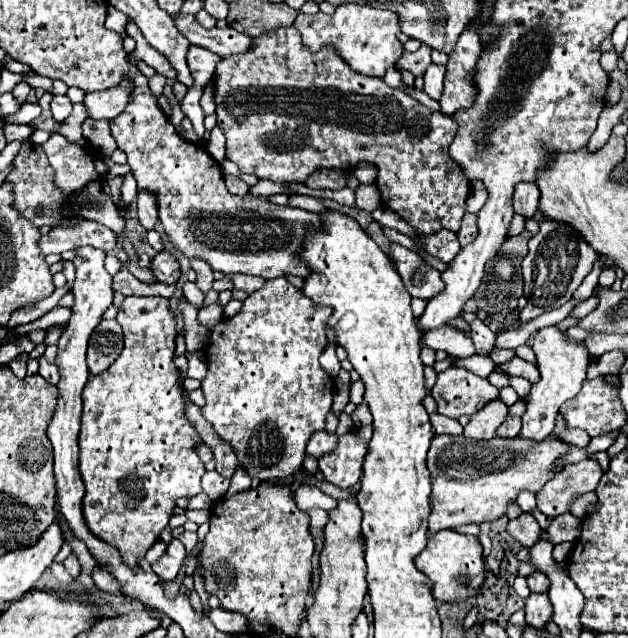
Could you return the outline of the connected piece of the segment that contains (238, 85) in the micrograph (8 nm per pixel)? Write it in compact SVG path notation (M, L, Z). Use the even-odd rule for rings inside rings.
M294 26L270 30L268 34L260 34L260 36L252 38L252 46L246 54L238 54L238 56L234 54L234 56L222 58L216 66L214 86L216 86L214 102L216 102L218 126L222 128L226 140L228 140L228 160L232 160L242 174L256 174L256 176L260 176L260 180L272 180L272 182L306 182L306 178L312 176L316 172L316 168L330 168L330 162L360 162L360 160L372 162L378 168L376 186L382 194L382 204L386 208L394 210L406 222L410 222L422 236L430 236L444 228L452 230L452 232L460 230L460 220L466 214L466 198L470 194L470 180L462 174L462 168L454 160L450 160L450 154L448 154L450 142L454 140L454 134L458 132L458 124L450 116L444 116L442 112L432 112L430 108L422 106L416 98L406 94L402 88L388 86L382 78L370 78L370 76L350 70L350 66L346 66L346 62L342 62L342 58L338 58L338 54L334 54L334 50L330 50L330 46L326 46L326 50L318 50L318 52L306 50L302 46L302 38Z

